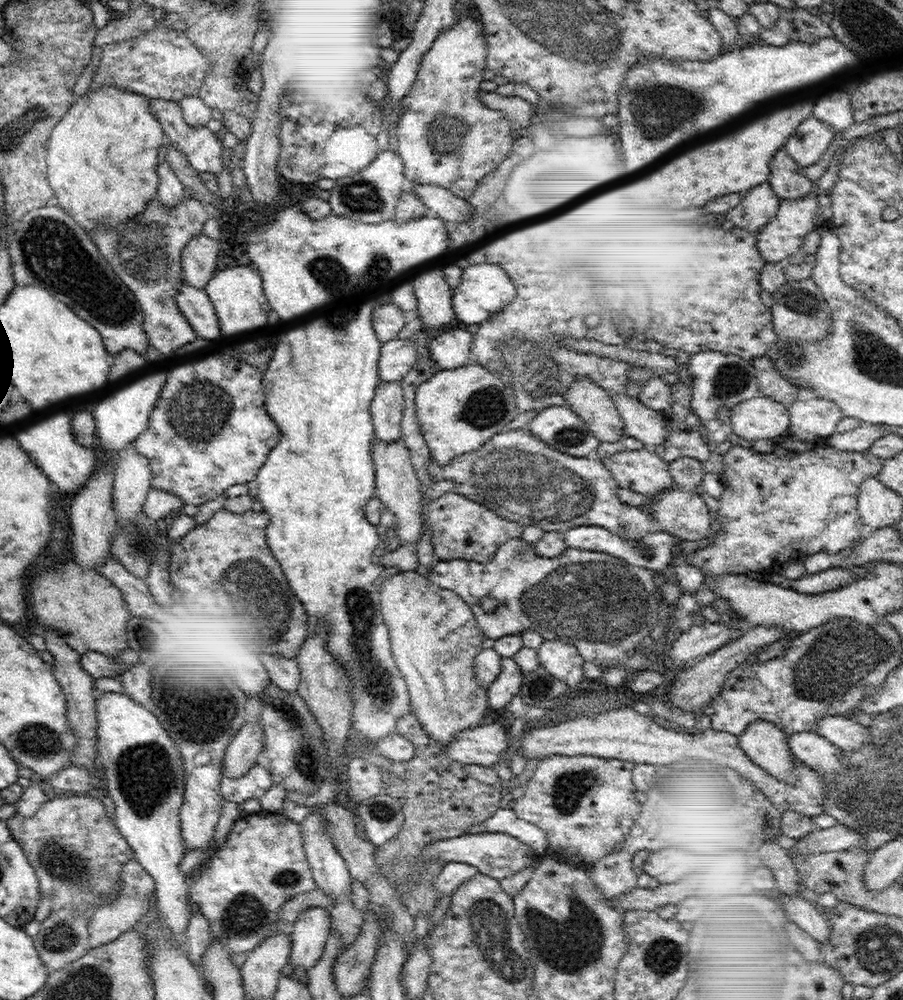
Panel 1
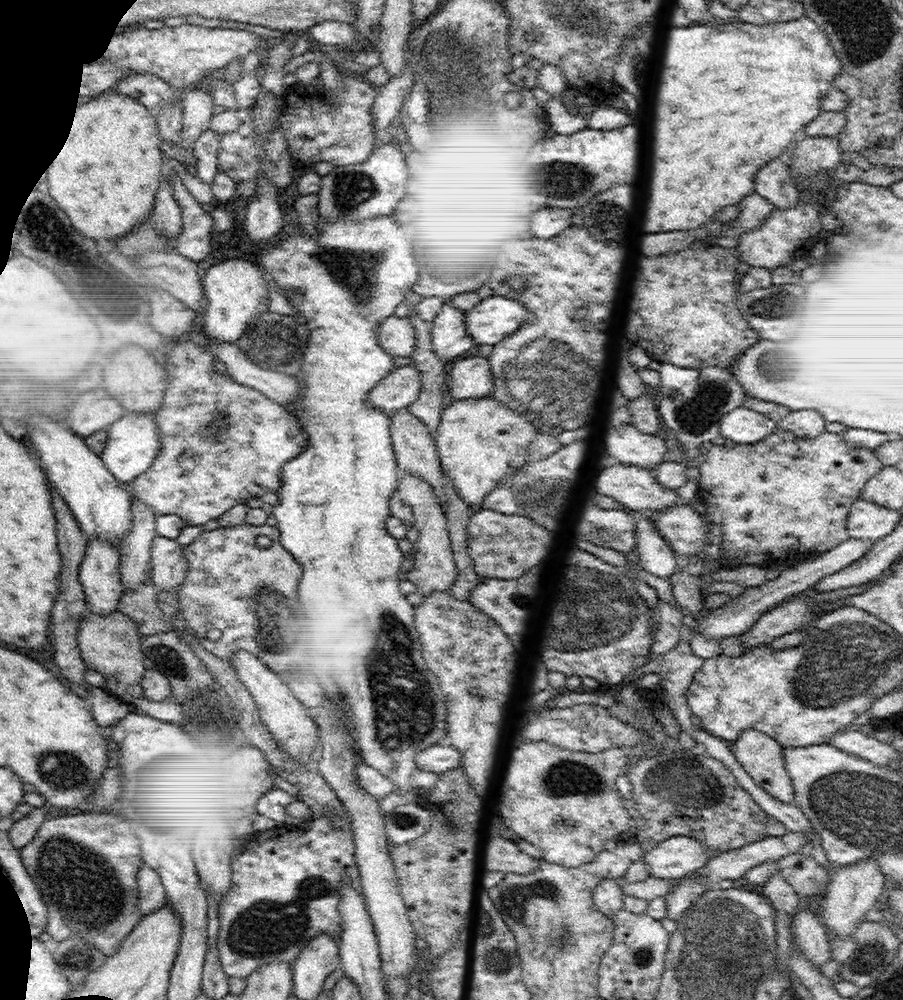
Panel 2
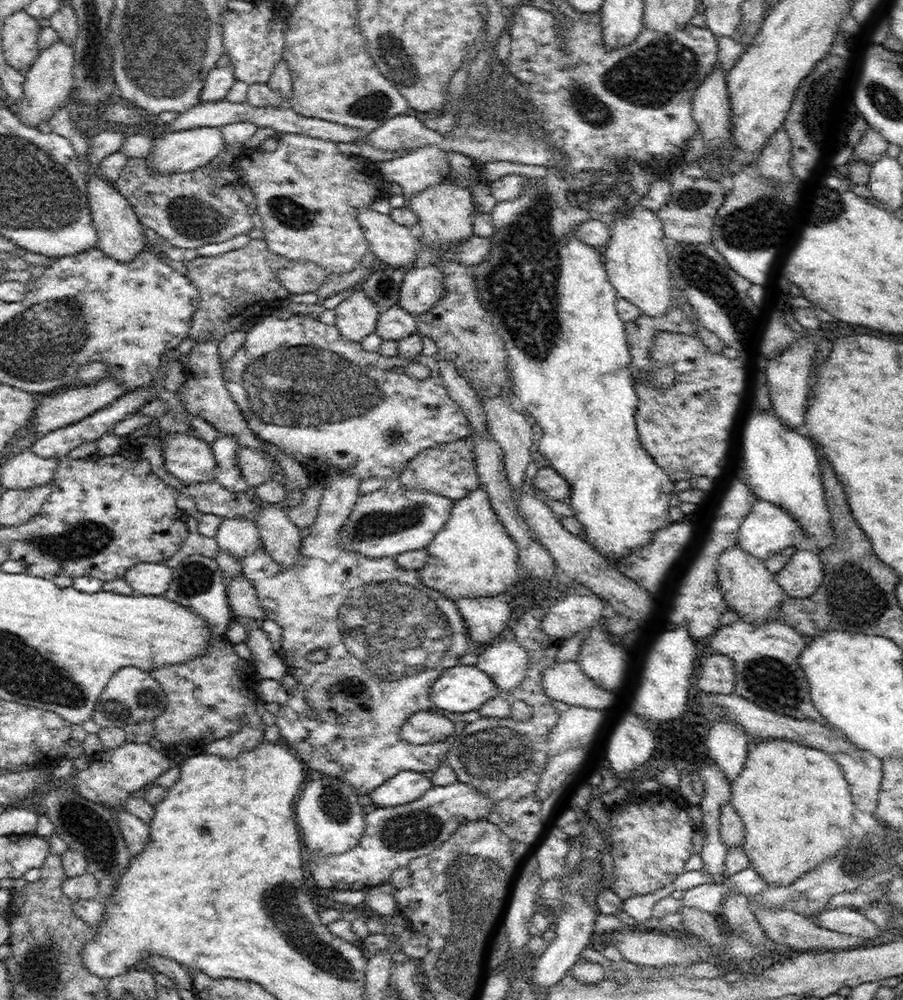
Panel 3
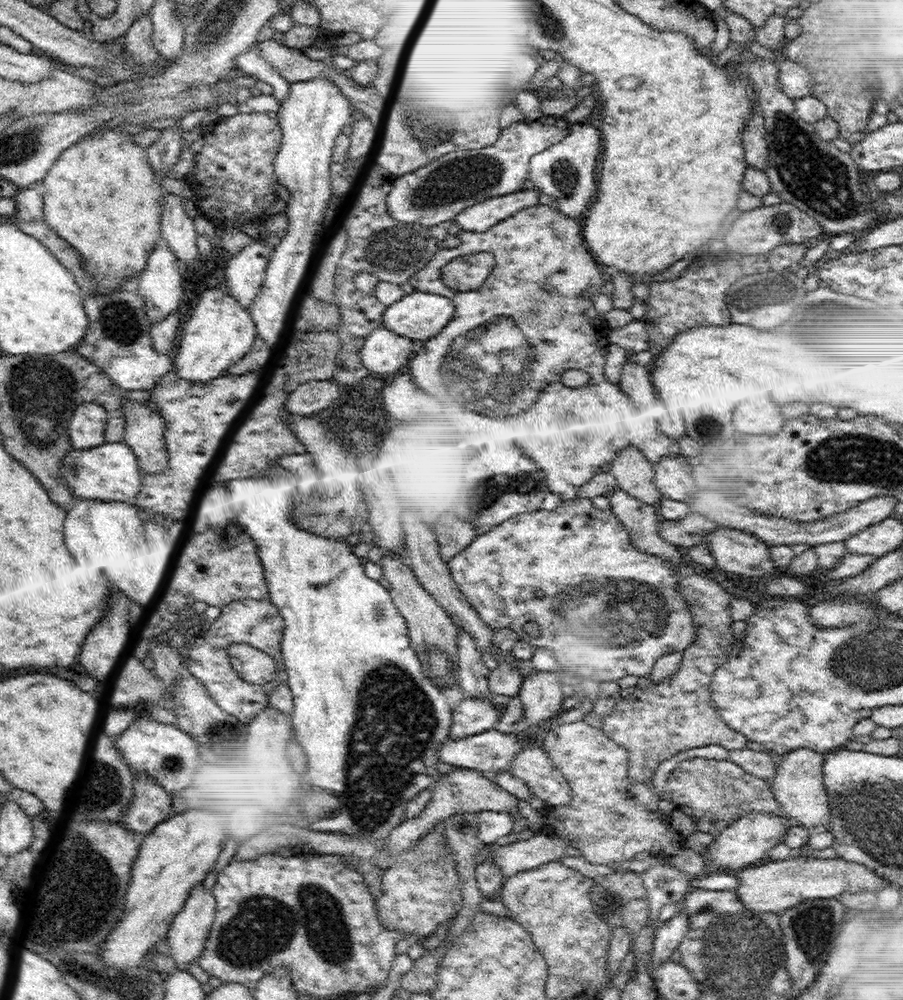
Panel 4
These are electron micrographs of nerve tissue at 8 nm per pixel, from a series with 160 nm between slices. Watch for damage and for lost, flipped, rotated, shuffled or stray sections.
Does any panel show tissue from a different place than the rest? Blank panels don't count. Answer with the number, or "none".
none

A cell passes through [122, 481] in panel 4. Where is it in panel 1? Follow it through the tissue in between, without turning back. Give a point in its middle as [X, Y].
[125, 413]

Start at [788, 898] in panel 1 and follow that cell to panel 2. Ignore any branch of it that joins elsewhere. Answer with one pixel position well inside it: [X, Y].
[810, 935]

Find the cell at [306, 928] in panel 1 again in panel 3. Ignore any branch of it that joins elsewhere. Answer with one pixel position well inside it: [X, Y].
[621, 21]

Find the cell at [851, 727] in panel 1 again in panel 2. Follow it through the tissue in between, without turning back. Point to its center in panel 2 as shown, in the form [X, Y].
[852, 742]

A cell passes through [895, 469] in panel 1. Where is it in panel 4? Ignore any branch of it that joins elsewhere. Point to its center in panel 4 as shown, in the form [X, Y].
[777, 531]

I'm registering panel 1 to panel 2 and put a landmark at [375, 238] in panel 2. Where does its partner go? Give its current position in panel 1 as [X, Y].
[370, 256]

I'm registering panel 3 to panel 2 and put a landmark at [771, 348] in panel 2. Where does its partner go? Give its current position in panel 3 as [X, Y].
[123, 654]

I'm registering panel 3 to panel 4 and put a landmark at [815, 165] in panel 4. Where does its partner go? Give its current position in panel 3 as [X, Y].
[85, 840]

